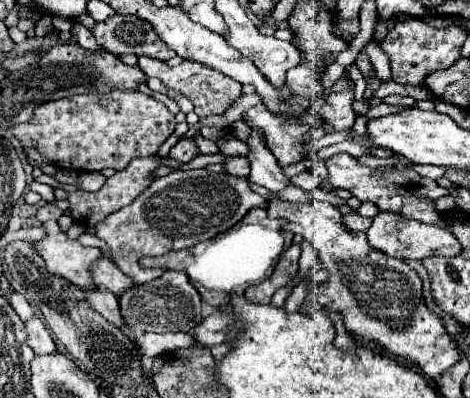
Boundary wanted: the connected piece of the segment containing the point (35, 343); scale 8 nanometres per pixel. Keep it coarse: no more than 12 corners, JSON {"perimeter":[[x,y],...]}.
{"perimeter":[[39,317],[25,323],[35,355],[57,353],[49,329]]}

